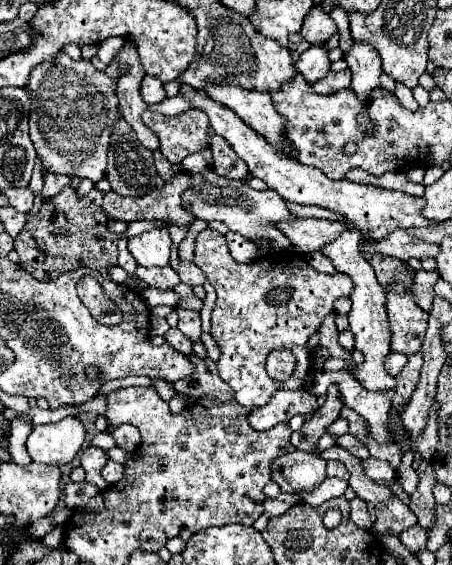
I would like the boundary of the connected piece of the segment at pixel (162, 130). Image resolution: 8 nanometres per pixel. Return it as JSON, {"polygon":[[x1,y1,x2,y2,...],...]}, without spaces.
{"polygon":[[198,108,180,116,164,116,160,112,146,110,142,120,158,134,160,152,172,164,180,164,188,154,208,148,208,116]]}

